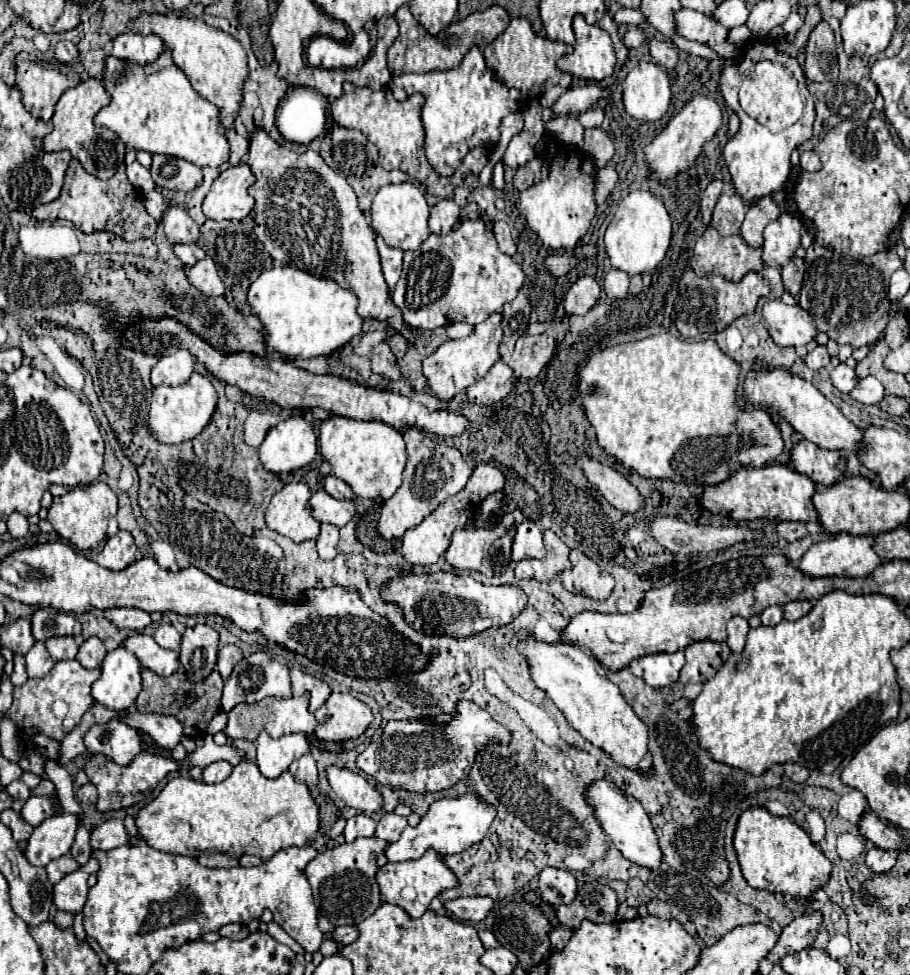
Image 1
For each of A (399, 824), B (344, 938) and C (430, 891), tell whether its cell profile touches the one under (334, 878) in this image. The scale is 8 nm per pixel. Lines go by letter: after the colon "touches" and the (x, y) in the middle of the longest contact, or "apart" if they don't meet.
A: touches (381, 839)
B: touches (346, 924)
C: touches (378, 885)

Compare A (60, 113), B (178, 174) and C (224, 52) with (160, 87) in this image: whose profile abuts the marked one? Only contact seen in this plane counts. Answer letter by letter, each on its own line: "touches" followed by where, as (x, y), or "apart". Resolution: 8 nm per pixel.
A: touches (100, 110)
B: touches (179, 157)
C: touches (194, 88)

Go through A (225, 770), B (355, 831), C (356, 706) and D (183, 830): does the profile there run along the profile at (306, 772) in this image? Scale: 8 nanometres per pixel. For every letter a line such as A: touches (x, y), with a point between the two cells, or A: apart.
A: apart
B: apart
C: apart
D: touches (300, 781)

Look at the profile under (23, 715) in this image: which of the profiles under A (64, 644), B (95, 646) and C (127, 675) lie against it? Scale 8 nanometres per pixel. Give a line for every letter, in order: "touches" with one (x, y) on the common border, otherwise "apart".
A: touches (65, 659)
B: touches (85, 666)
C: touches (92, 684)

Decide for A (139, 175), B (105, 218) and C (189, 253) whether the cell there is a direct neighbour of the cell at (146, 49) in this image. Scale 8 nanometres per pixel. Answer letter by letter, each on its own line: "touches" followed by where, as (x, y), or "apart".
A: apart
B: apart
C: apart

